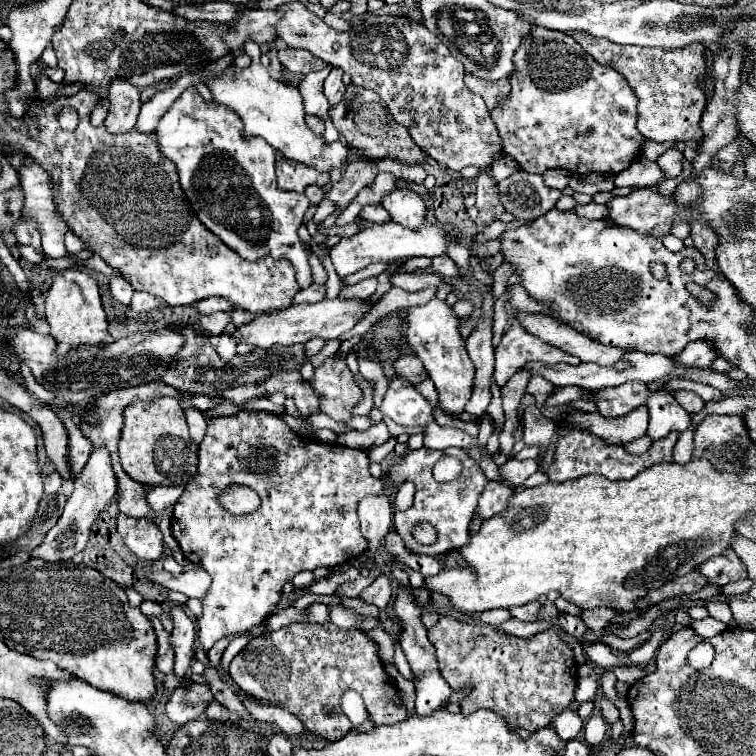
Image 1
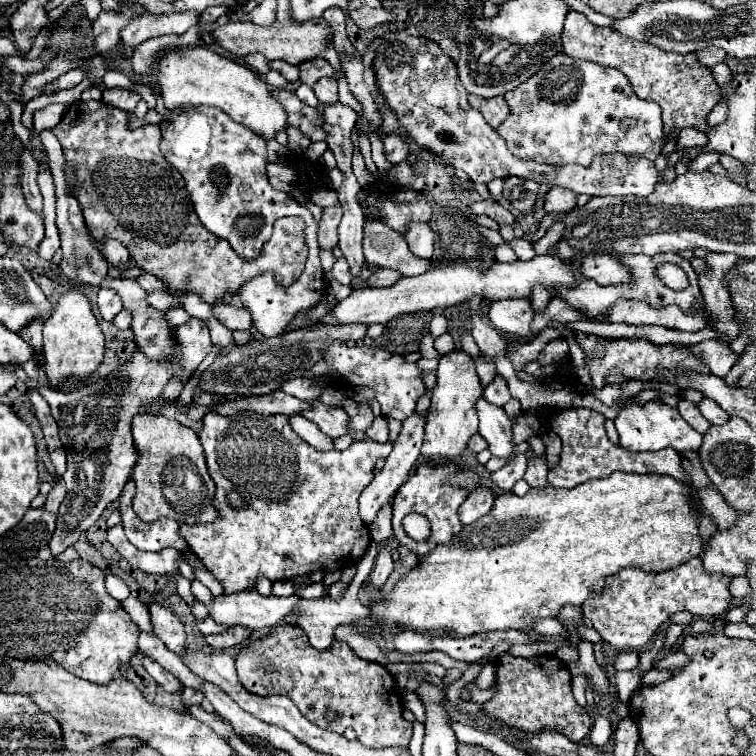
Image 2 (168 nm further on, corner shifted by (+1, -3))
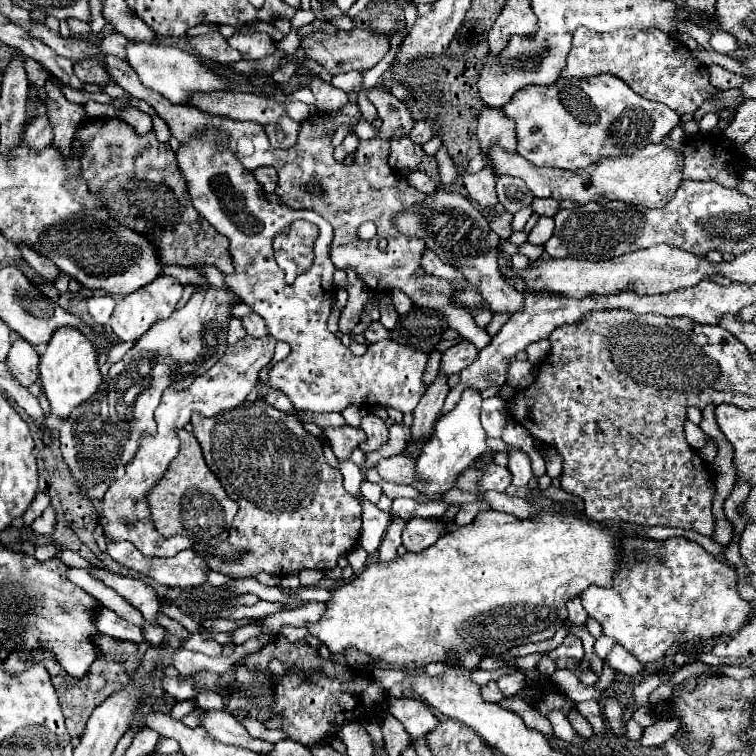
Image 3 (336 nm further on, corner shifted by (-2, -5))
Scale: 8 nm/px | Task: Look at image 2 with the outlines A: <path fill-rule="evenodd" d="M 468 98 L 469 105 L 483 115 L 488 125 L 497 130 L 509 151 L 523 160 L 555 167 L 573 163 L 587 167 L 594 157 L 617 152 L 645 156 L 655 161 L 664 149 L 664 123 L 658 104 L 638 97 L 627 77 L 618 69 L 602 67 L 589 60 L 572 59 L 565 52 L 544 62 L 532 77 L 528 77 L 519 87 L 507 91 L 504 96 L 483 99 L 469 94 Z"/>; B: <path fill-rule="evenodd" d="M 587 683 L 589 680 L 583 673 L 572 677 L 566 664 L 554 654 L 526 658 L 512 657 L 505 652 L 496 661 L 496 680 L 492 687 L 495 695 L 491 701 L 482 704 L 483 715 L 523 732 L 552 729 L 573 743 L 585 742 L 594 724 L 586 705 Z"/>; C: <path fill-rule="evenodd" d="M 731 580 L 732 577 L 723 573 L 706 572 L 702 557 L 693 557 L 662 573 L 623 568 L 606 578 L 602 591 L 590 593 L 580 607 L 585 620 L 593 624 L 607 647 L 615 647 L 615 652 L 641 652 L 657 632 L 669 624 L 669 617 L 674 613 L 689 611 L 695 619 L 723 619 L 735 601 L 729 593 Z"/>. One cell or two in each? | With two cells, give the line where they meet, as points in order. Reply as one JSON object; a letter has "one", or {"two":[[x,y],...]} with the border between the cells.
{"A":{"two":[[504,96],[504,100],[508,104],[509,113],[497,129]]},"B":{"two":[[572,677],[570,679],[570,686],[574,699],[581,706],[586,707]]},"C":"one"}

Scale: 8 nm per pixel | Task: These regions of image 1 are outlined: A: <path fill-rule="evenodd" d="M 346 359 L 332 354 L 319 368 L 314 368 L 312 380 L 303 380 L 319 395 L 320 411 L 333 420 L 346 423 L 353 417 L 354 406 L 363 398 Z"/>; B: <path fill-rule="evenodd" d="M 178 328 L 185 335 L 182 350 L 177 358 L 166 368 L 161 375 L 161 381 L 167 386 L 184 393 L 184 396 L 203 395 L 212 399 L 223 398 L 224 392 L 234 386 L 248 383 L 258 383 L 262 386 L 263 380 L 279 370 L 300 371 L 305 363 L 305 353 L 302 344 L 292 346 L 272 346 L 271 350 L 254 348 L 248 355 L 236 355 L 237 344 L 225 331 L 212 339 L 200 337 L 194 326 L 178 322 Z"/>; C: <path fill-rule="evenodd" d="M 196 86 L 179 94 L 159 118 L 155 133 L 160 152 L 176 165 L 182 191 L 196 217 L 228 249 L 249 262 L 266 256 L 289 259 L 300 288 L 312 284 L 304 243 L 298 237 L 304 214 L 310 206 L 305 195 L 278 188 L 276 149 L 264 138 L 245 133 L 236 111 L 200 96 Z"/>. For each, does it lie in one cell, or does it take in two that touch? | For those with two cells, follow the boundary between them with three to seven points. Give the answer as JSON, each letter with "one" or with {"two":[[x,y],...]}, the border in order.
{"A":"one","B":{"two":[[213,339],[215,351],[223,360],[229,360],[235,355]]},"C":"one"}

